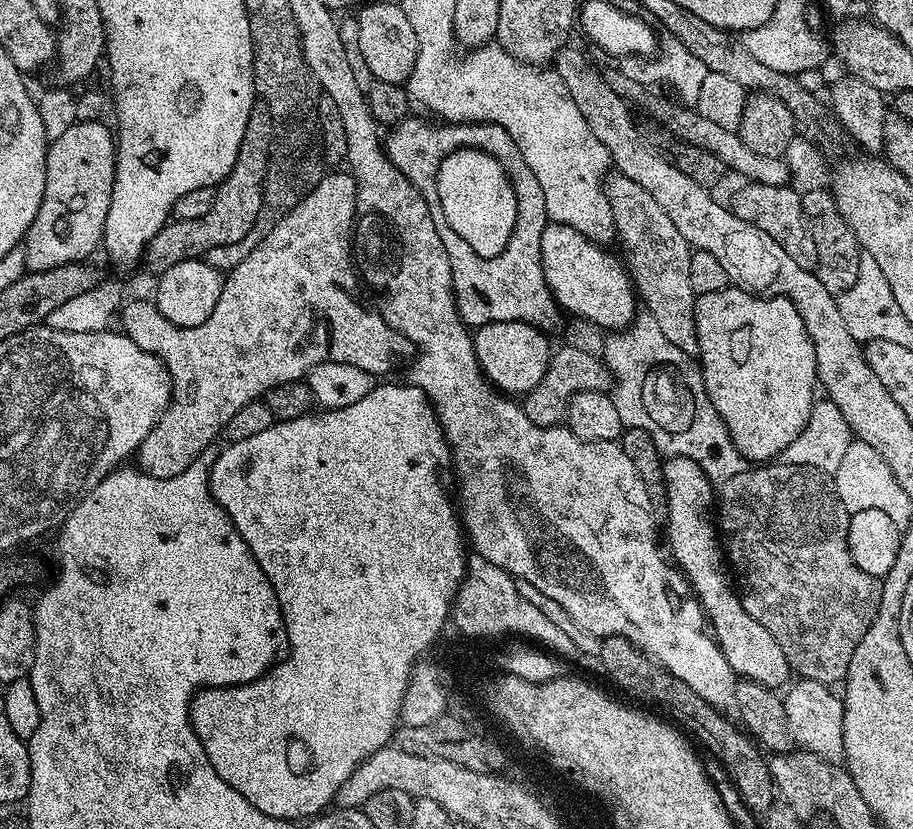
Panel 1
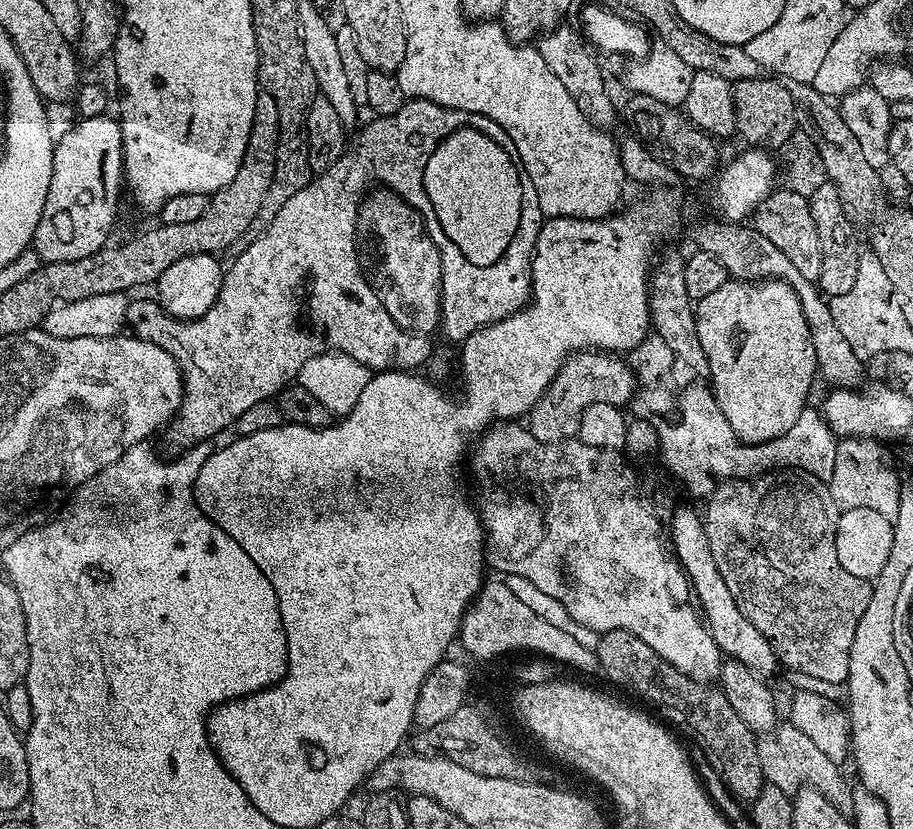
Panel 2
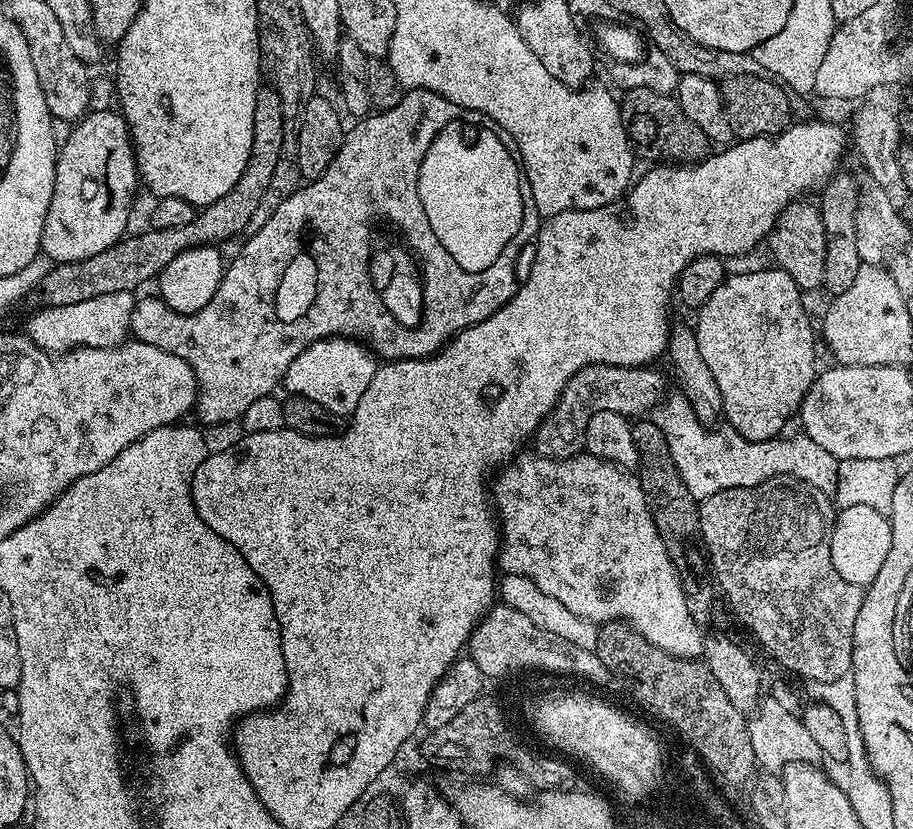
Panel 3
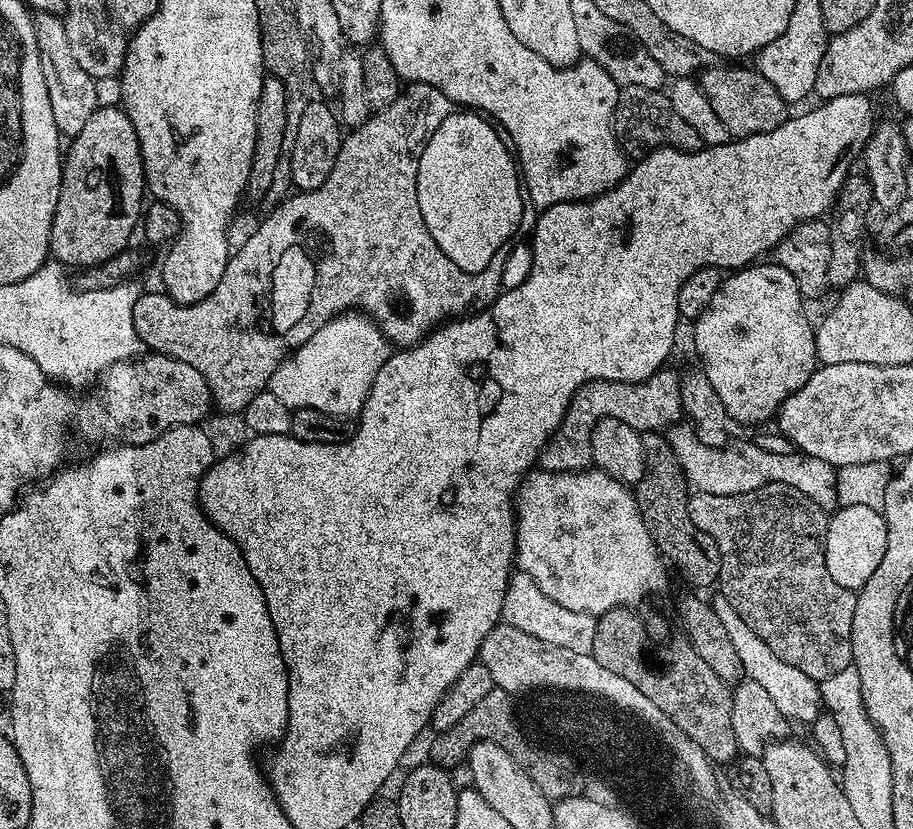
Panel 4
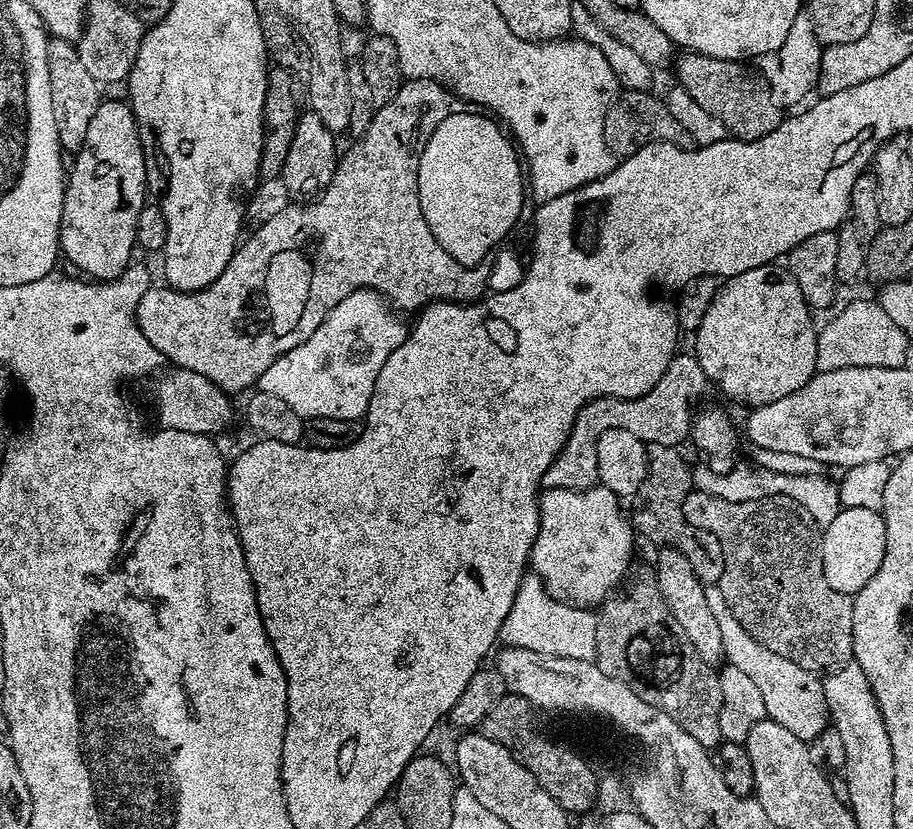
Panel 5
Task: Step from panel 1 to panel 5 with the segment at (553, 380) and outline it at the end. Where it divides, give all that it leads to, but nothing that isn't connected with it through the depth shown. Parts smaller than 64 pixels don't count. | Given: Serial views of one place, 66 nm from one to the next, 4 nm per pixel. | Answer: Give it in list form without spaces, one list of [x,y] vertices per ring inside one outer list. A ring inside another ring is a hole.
[[[677,354],[673,356],[666,374],[662,374],[662,378],[658,378],[656,385],[646,394],[633,400],[600,396],[590,401],[586,406],[582,406],[582,410],[578,410],[578,418],[574,418],[570,438],[566,438],[550,470],[546,470],[543,487],[566,490],[597,487],[598,438],[602,438],[606,430],[630,430],[630,434],[651,444],[683,445],[683,440],[685,443],[692,431],[694,409],[701,403],[699,400],[703,398],[707,388],[710,388],[710,381],[700,363],[696,361],[695,355]]]

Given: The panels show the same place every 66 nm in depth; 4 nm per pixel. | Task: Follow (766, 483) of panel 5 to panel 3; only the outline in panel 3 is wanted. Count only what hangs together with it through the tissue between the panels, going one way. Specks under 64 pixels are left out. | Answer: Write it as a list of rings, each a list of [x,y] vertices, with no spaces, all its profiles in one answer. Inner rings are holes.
[[[671,396],[655,409],[654,419],[662,434],[666,434],[670,458],[674,458],[678,474],[682,474],[682,482],[686,482],[686,490],[690,490],[696,501],[705,500],[710,494],[718,494],[718,490],[758,486],[758,482],[766,482],[766,478],[775,476],[802,478],[802,482],[810,482],[810,486],[818,486],[818,490],[829,494],[836,491],[840,461],[810,437],[797,434],[775,440],[747,440],[727,426],[709,430],[698,419],[692,403],[685,396]]]

